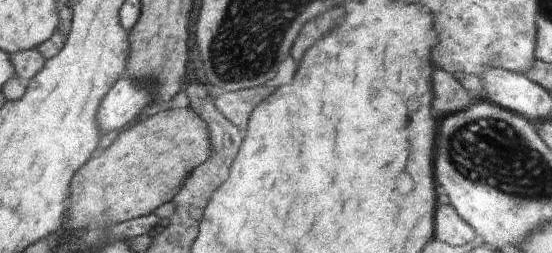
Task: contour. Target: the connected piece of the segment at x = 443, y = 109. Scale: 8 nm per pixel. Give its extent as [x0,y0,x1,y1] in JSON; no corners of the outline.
[431,68,474,118]

